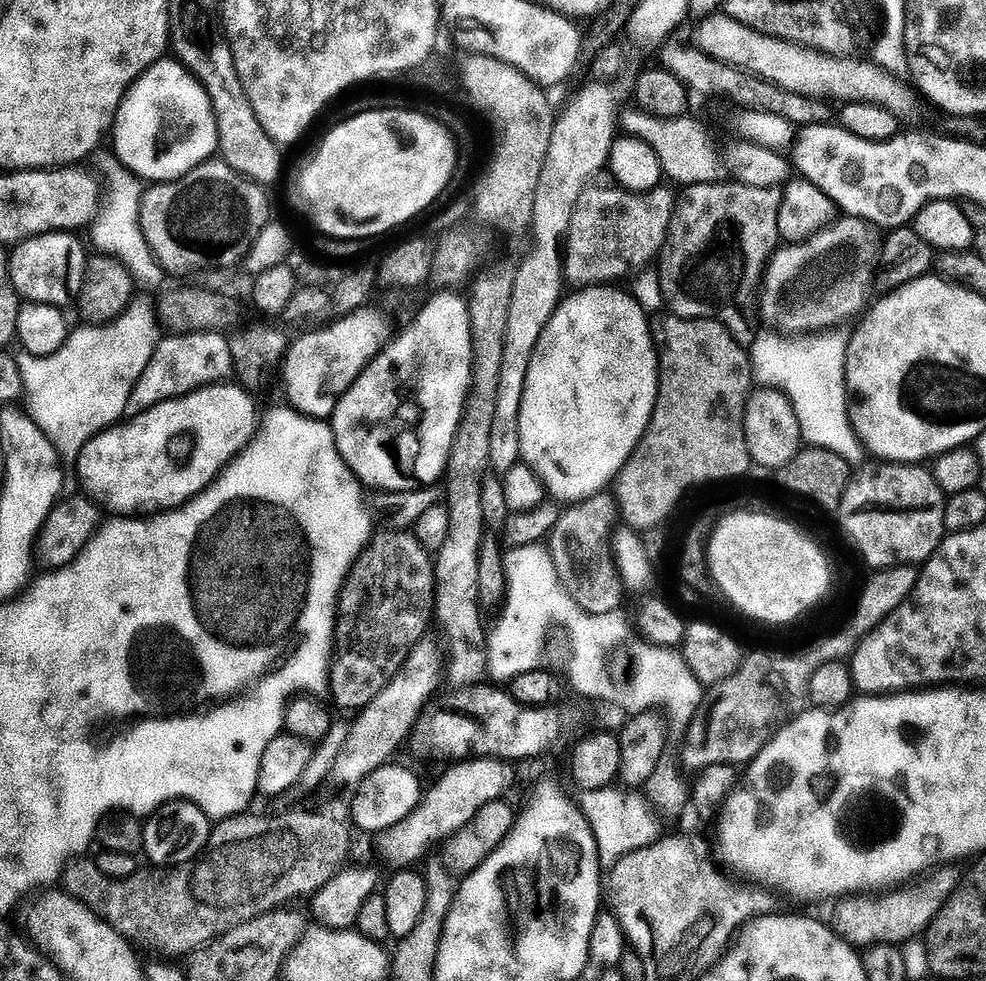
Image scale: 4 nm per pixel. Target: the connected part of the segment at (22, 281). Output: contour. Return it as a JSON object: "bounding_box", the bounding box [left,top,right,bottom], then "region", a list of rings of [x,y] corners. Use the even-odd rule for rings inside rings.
{"bounding_box":[9,232,84,308],"region":[[[68,232],[46,233],[20,242],[11,251],[9,283],[21,299],[32,303],[36,296],[40,296],[40,304],[55,304],[59,308],[71,301],[71,289],[60,292],[60,280],[70,280],[72,262],[78,262],[84,256],[83,248],[73,238]]]}

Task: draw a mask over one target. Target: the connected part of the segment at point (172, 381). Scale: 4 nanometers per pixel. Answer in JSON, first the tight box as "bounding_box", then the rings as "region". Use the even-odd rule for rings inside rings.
{"bounding_box":[126,331,233,415],"region":[[[219,331],[194,332],[192,334],[167,335],[159,341],[143,374],[131,392],[126,414],[140,415],[166,400],[186,396],[199,387],[217,381],[218,374],[233,369],[229,339]]]}

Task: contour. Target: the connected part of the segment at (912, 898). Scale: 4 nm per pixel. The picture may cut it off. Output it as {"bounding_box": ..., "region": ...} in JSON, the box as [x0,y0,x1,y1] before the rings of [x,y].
{"bounding_box":[830,886,941,950],"region":[[[900,886],[883,894],[857,894],[841,899],[832,912],[830,927],[842,941],[857,950],[875,944],[904,944],[916,935],[927,933],[928,925],[940,912],[941,901],[931,900],[924,888]]]}

